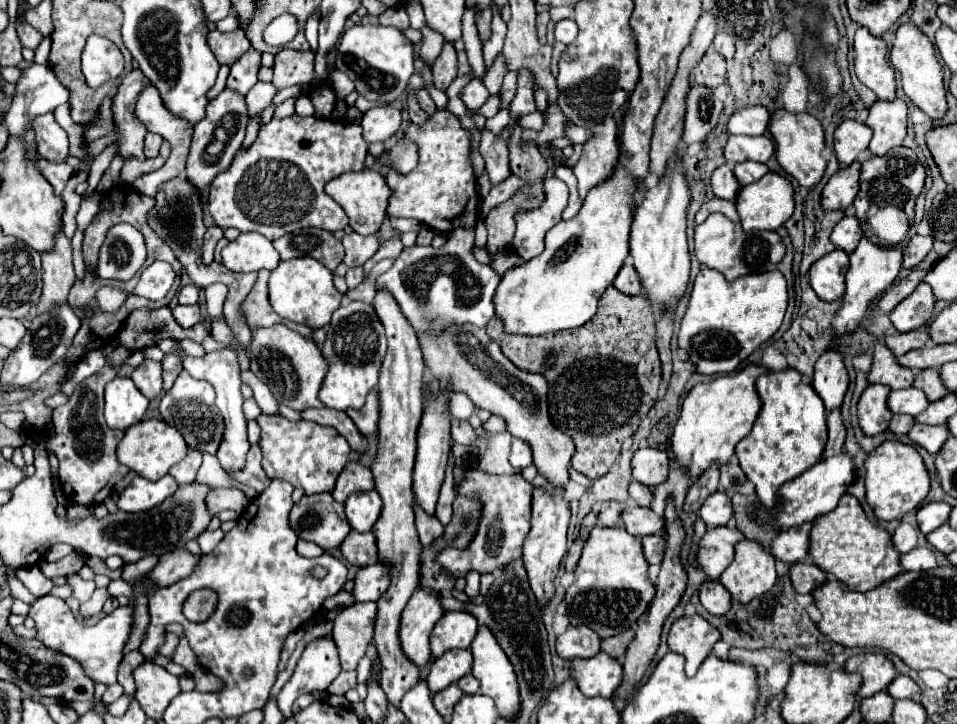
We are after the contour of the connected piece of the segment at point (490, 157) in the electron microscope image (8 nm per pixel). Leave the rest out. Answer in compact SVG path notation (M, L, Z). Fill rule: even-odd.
M511 125L506 126L500 136L482 130L480 152L486 160L486 172L492 184L500 184L510 176L508 140L511 133Z

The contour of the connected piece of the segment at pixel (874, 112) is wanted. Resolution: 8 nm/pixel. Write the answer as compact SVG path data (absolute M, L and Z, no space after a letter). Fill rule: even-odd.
M876 100L866 120L866 126L874 132L870 152L876 156L884 156L890 148L902 146L906 138L906 118L908 112L904 100Z

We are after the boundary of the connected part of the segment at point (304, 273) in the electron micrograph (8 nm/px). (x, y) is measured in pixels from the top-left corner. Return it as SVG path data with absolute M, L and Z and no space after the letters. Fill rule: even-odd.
M294 258L294 260L286 260L280 262L278 268L272 270L270 274L270 302L272 308L286 320L298 322L298 324L306 324L312 330L322 328L330 322L330 316L336 308L340 308L342 304L342 294L334 288L332 282L332 272L326 270L326 266L322 266L318 260L314 258Z

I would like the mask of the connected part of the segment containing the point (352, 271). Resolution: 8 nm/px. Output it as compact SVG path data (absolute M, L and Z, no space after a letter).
M358 266L358 268L348 268L348 272L346 272L346 284L348 284L350 290L356 288L356 286L362 282L362 278L364 278L362 266Z

